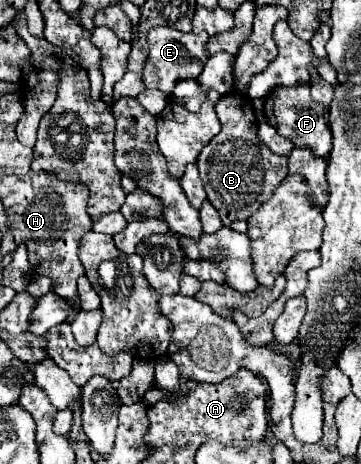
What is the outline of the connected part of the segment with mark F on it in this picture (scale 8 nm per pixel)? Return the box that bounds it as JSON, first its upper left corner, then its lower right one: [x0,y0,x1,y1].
[265,84,331,158]

